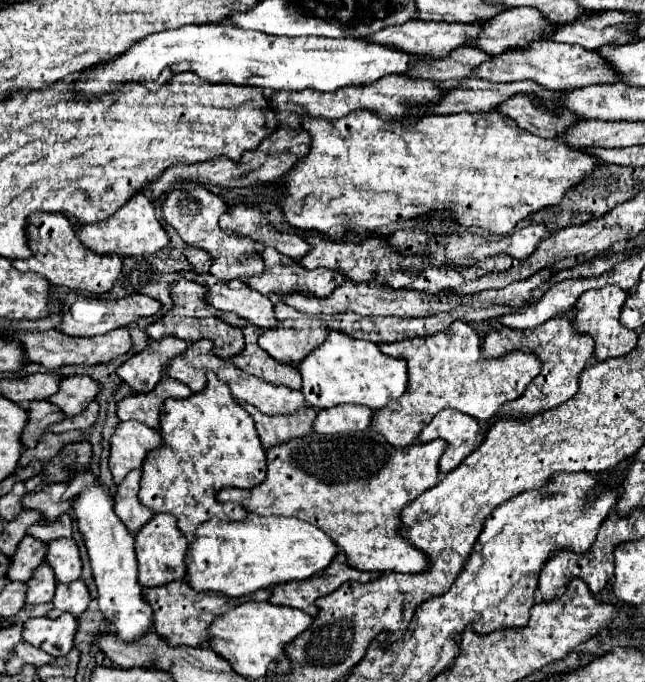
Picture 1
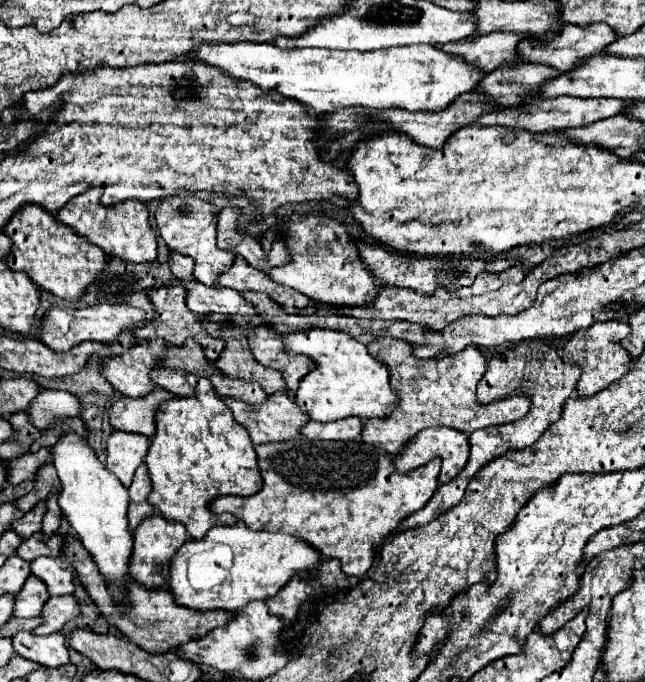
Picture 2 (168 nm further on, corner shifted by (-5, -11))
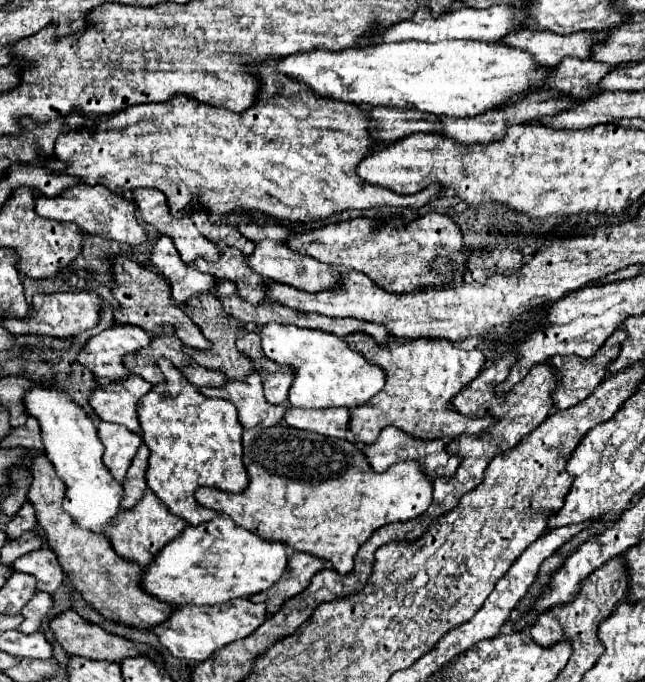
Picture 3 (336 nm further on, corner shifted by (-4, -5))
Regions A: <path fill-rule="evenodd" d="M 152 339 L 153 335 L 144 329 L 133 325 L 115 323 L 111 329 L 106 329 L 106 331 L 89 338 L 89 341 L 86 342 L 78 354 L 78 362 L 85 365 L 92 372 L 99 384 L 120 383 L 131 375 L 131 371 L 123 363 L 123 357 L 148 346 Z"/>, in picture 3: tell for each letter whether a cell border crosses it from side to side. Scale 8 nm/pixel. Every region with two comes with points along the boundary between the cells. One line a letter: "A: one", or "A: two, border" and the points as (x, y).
A: one

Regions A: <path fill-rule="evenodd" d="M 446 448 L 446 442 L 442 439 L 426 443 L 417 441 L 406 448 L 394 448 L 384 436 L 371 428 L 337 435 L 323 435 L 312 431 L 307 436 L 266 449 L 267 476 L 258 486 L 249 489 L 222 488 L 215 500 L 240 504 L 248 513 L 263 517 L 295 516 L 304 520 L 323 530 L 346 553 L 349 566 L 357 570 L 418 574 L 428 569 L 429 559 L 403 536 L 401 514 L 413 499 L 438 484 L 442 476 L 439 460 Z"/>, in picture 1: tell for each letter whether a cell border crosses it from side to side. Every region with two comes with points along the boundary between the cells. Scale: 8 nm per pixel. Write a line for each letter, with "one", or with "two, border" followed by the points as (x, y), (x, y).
A: one

